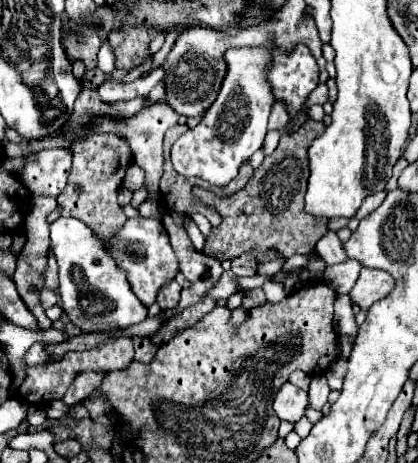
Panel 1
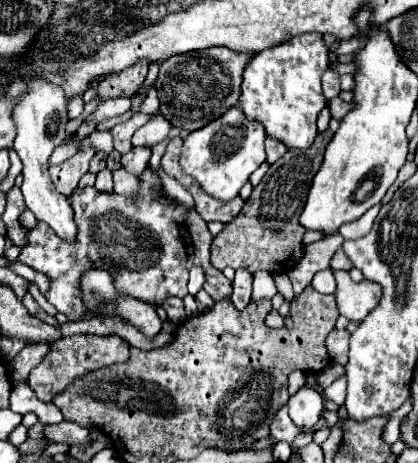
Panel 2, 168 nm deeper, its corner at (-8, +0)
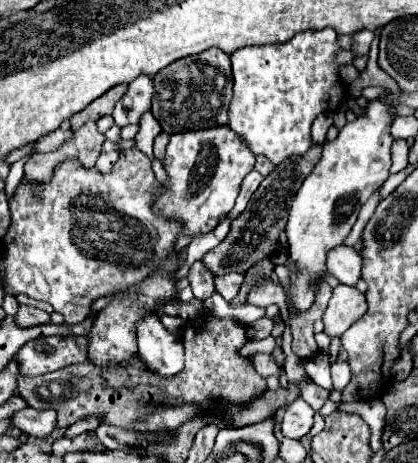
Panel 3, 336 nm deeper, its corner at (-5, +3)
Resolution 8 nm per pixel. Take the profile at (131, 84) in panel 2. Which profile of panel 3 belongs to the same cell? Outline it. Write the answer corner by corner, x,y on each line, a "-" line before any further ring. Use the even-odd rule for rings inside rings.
117,84
113,90
105,92
105,96
99,96
97,100
93,100
85,110
77,112
75,116
71,116
71,128
77,130
81,128
85,122
89,120
99,120
101,116
105,114
111,114
113,112
113,106
117,104
117,100
127,92
127,84

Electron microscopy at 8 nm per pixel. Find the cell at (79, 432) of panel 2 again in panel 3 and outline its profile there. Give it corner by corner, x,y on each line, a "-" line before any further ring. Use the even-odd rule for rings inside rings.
25,408
25,412
17,412
11,418
17,428
35,438
47,438
57,428
57,412
53,410

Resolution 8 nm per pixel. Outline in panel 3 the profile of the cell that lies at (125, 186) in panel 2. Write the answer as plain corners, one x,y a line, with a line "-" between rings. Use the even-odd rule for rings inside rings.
113,150
113,152
101,152
101,154
99,154
99,158
97,158
95,168
97,168
99,172
107,174
107,172
111,172
111,170
113,170
113,166
115,166
115,162
117,162
117,160
119,160
119,152
117,152
117,150

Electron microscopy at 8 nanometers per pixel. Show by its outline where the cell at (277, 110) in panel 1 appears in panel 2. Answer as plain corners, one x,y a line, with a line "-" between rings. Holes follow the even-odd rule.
266,139
266,163
268,163
268,165
276,163
284,153
286,153
286,147
284,147
280,141

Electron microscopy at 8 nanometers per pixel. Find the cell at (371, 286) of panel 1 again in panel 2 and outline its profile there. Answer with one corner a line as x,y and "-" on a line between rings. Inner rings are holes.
336,271
334,277
338,283
334,291
338,313
352,323
360,323
378,305
382,295
380,285
366,279
362,283
354,283
344,271

